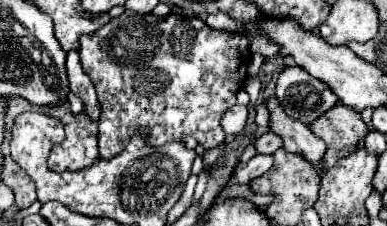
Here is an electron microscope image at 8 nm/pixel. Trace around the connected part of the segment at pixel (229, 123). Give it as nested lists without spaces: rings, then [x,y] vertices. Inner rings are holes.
[[[234,105],[232,109],[228,109],[228,113],[224,113],[220,125],[226,135],[236,135],[244,129],[246,119],[248,119],[248,109],[244,105]]]

